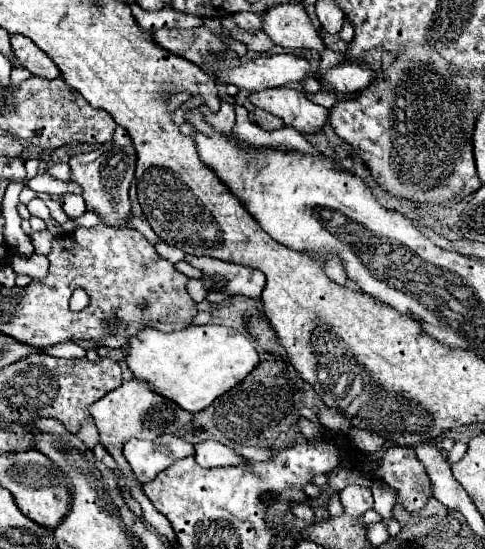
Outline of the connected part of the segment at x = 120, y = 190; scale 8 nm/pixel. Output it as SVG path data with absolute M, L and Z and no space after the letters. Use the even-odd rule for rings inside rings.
M117 126L115 134L113 134L113 141L101 144L97 150L93 150L89 154L71 156L71 160L67 164L71 168L69 180L83 188L81 196L85 200L87 210L95 212L103 220L105 226L127 228L127 222L131 218L129 186L131 186L131 180L135 174L135 148L133 148L129 134L121 126ZM117 154L125 154L125 156L117 156Z

